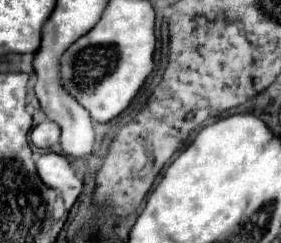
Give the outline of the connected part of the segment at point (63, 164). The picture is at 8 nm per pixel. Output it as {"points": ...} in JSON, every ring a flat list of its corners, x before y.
{"points":[[47,151,37,159,37,171,39,171,39,177,45,181,45,185,63,191,65,207,67,209,73,207,73,203,77,201,83,189,83,181,77,177,69,159,65,155]]}

